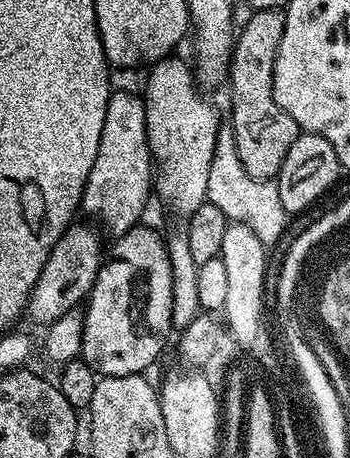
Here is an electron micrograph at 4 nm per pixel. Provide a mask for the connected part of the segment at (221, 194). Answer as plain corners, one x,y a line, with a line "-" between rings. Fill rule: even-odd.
227,123
220,124
216,137
216,151
209,168
207,201
219,207
228,222
248,225
253,235
257,235
257,239
261,239
261,243
268,247
281,238
289,220
281,203
278,184
275,181
253,179
253,175
241,167
241,159
237,159
235,132

